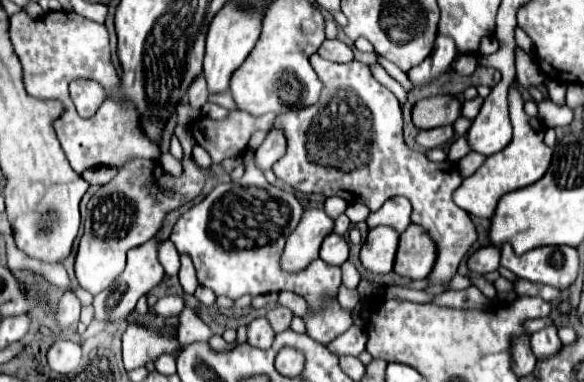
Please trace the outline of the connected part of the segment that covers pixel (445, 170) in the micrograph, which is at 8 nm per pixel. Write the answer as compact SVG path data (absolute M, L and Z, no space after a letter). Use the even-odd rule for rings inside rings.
M313 54L311 66L321 78L323 90L317 104L277 116L277 124L283 126L287 136L287 152L273 164L275 176L299 192L323 194L325 198L339 196L347 204L361 202L371 212L379 210L391 196L405 196L413 206L411 224L429 232L437 248L437 258L427 276L429 286L425 292L437 294L449 290L459 260L477 240L469 214L451 198L453 190L461 184L457 166L451 162L429 162L423 152L411 150L405 144L399 100L373 78L367 64L357 60L337 64ZM353 116L359 118L359 142L353 134L341 128L345 126L345 120ZM357 146L359 160L351 160Z

